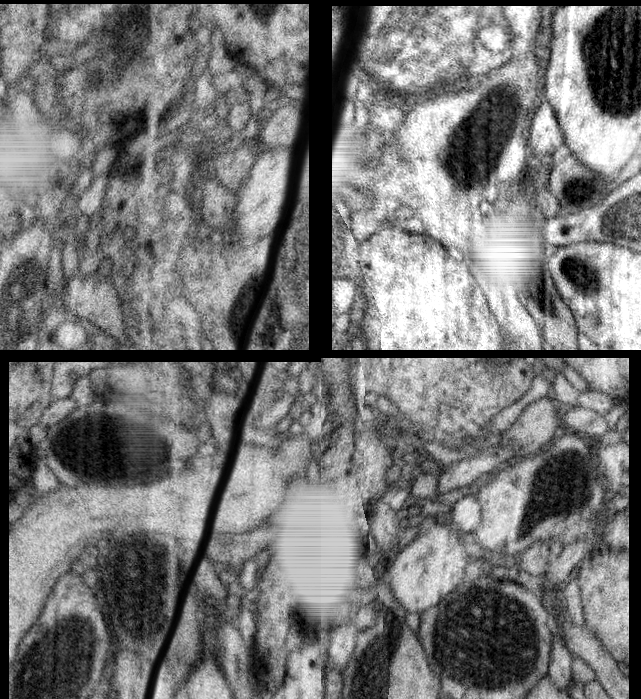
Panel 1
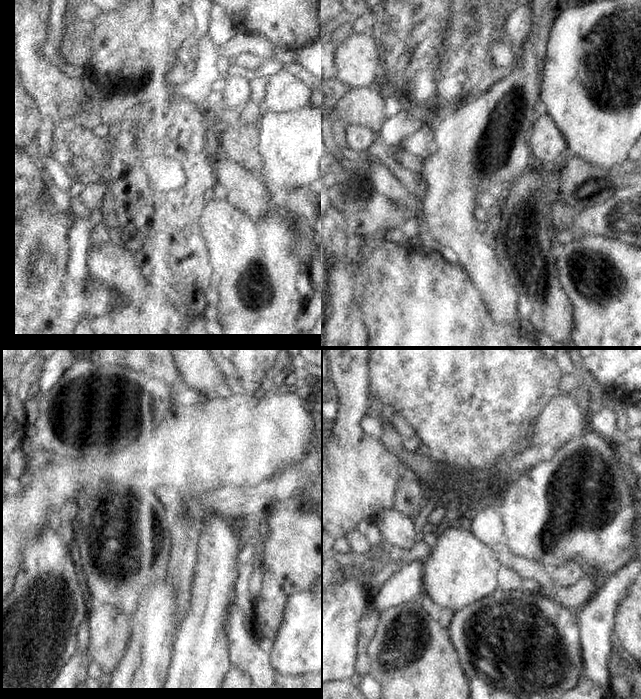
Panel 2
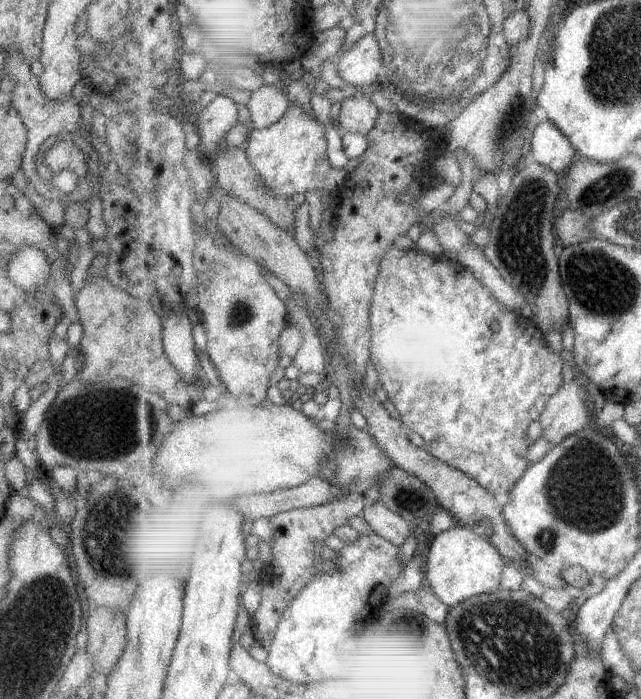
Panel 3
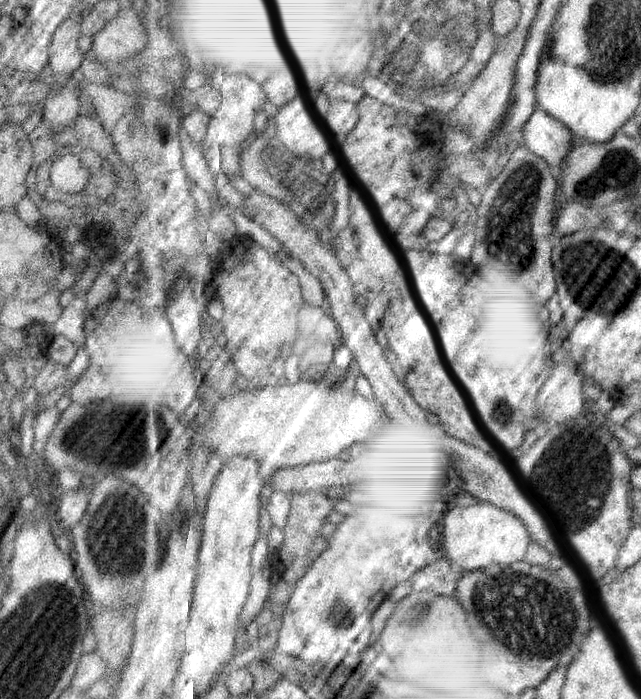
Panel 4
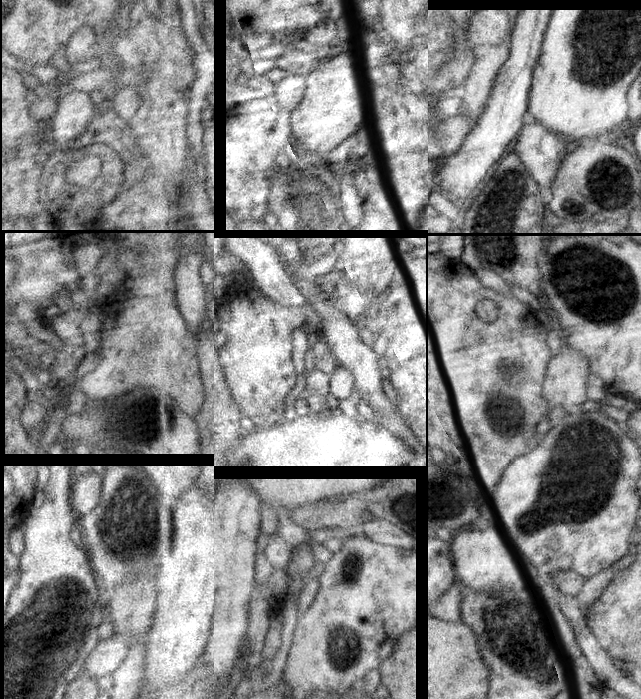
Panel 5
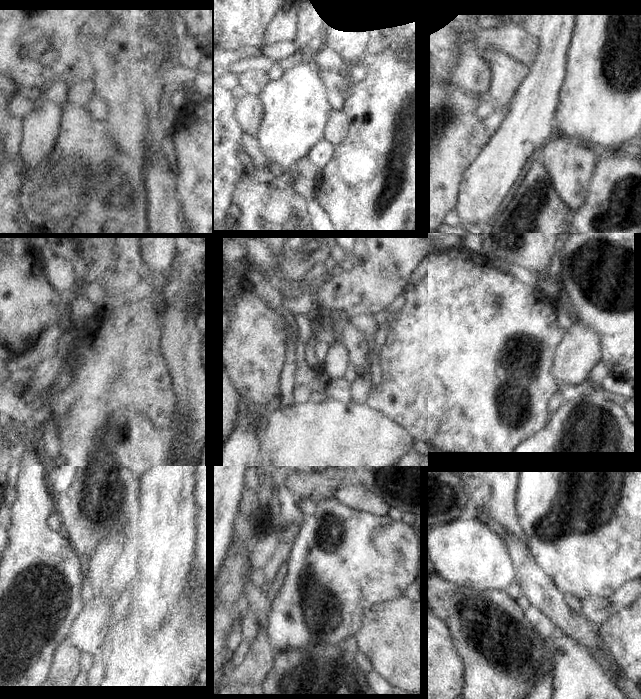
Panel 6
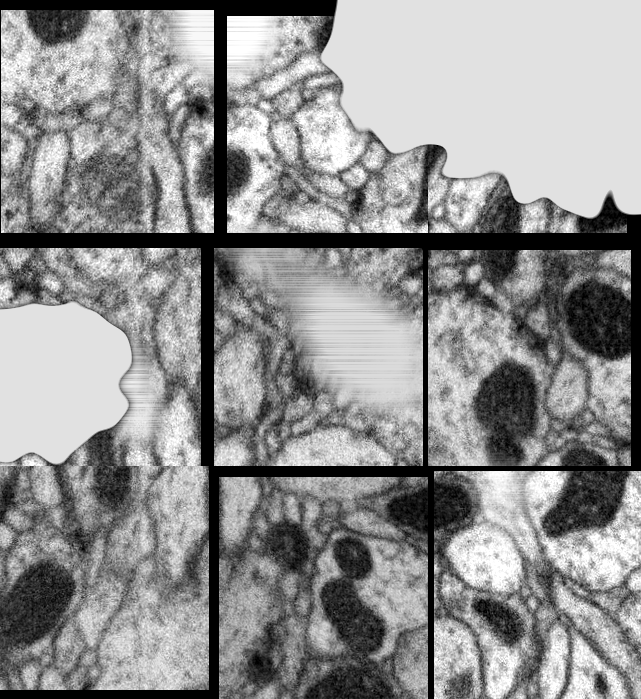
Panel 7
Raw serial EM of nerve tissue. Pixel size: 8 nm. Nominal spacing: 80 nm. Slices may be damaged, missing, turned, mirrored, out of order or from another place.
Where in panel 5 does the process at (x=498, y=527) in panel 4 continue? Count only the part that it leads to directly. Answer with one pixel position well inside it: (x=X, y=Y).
(x=488, y=561)

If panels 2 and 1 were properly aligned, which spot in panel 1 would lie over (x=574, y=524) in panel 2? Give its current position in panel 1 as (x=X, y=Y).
(x=551, y=515)

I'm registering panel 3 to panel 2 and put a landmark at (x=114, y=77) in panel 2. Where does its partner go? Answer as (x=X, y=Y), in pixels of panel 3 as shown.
(x=99, y=93)

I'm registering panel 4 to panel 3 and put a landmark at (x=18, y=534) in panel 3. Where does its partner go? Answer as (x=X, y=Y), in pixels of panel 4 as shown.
(x=22, y=545)

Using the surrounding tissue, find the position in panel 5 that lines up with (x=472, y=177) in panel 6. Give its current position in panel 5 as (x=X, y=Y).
(x=449, y=165)

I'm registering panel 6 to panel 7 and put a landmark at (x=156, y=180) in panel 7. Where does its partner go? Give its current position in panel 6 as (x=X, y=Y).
(x=148, y=183)

